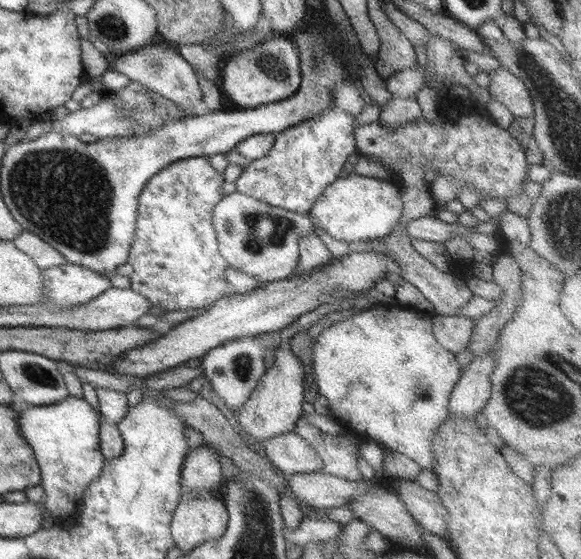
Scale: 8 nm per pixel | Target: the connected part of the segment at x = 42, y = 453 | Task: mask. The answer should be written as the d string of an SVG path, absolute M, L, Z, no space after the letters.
M70 395L57 404L47 406L20 404L17 406L17 412L19 413L19 429L32 446L41 469L41 485L45 491L43 505L50 511L52 517L59 517L56 521L60 523L60 530L70 528L75 523L86 488L99 477L105 466L106 458L100 449L100 430L104 419L83 397Z

